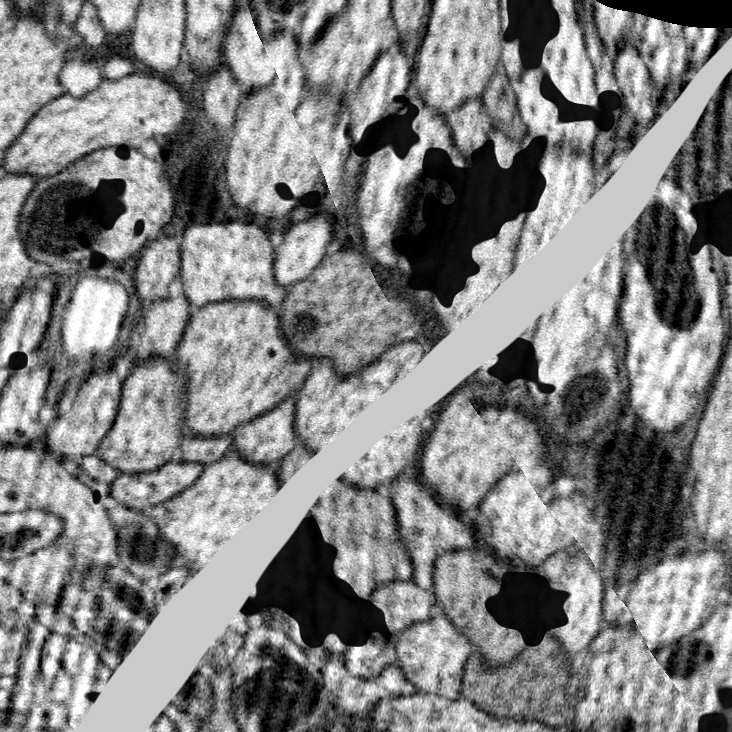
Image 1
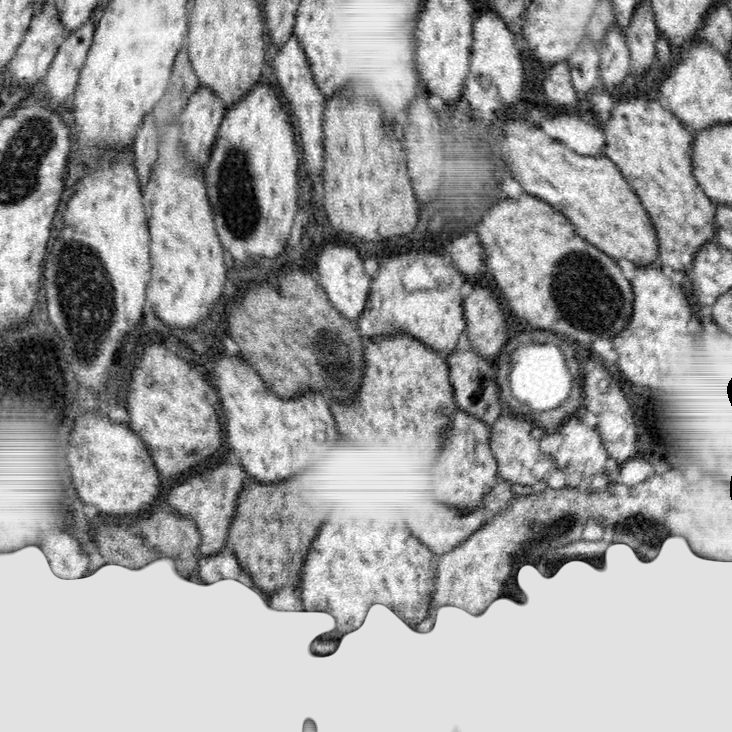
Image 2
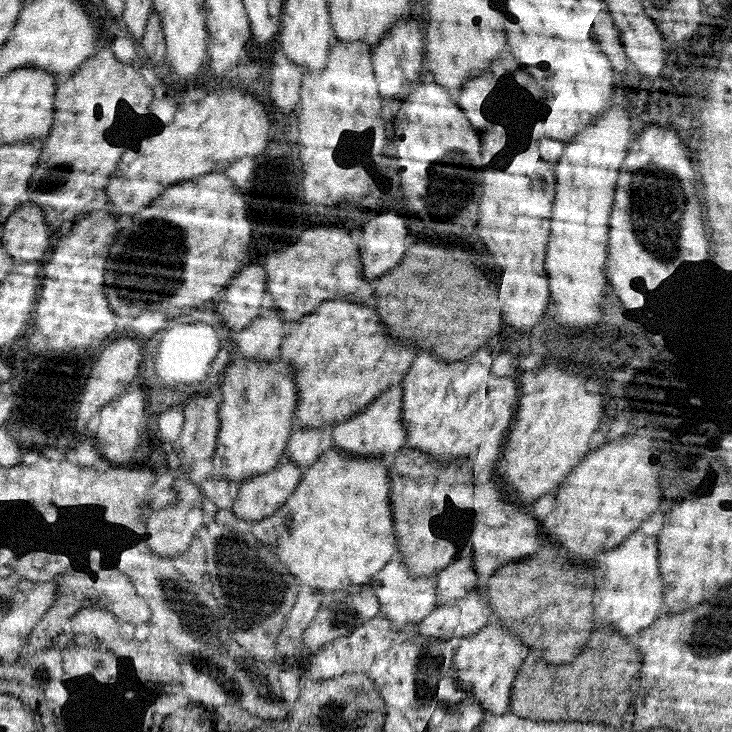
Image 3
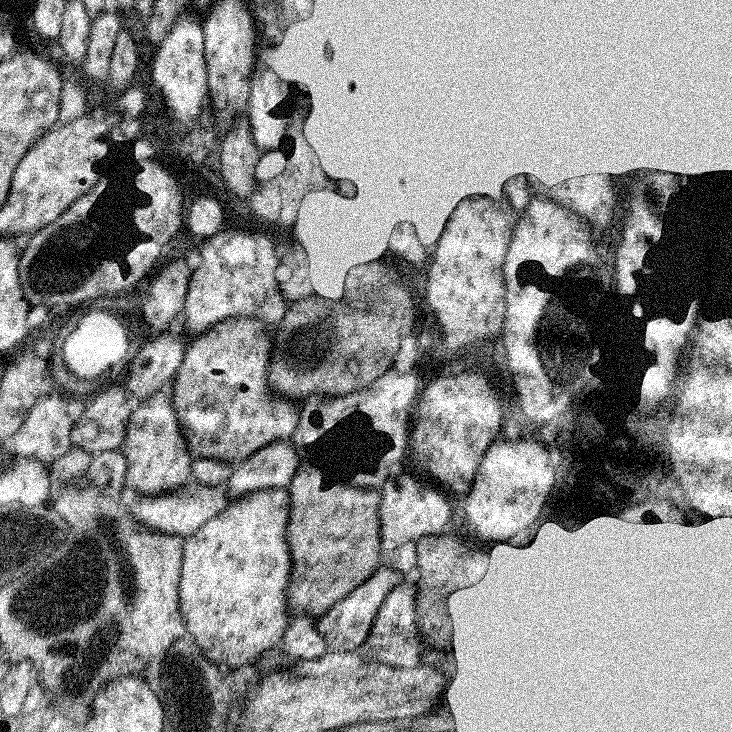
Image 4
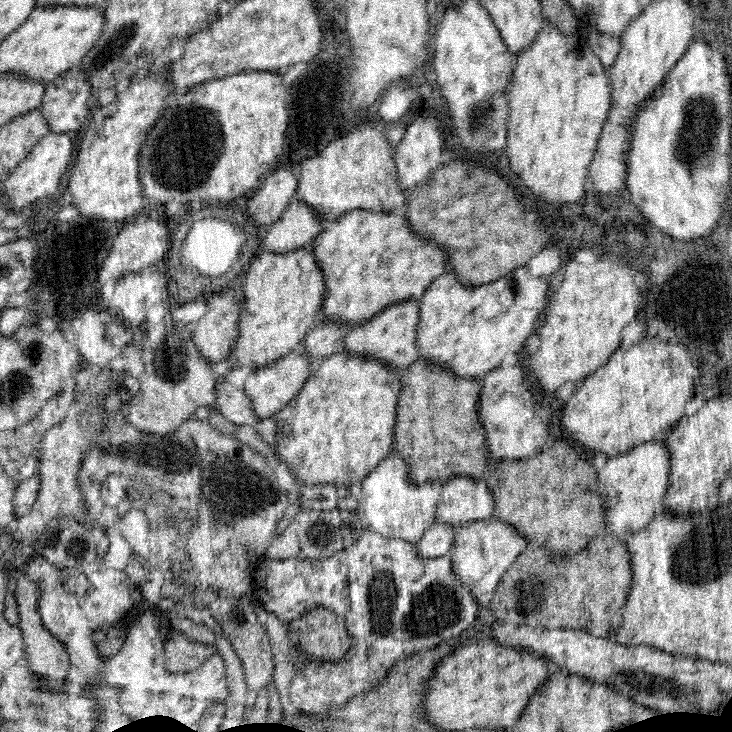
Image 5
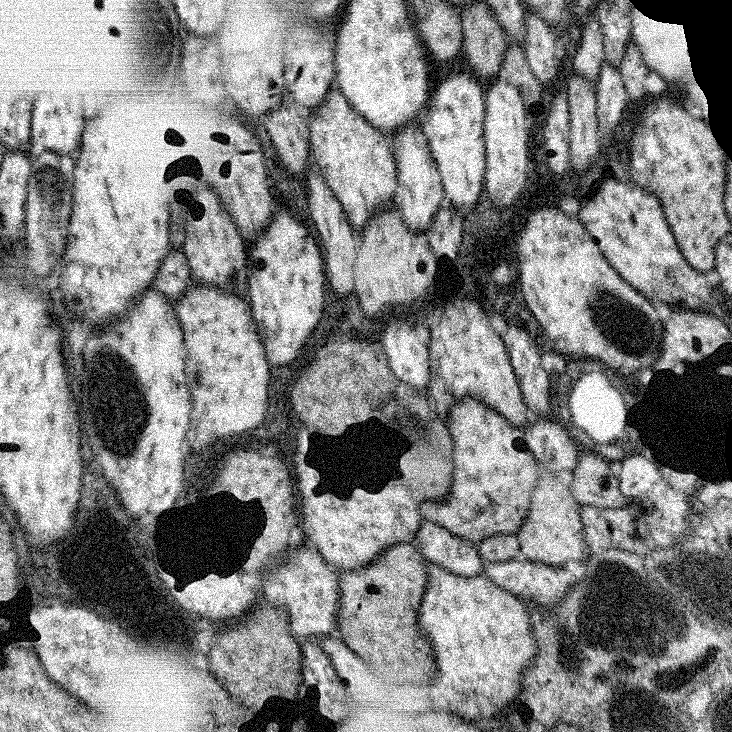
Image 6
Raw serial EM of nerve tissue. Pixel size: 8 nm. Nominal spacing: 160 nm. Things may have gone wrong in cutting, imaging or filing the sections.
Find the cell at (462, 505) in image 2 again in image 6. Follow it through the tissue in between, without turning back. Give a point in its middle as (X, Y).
(551, 532)

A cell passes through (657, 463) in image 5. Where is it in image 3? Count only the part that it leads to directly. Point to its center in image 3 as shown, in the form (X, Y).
(628, 591)

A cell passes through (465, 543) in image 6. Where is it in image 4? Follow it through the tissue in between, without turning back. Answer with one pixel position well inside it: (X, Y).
(271, 467)

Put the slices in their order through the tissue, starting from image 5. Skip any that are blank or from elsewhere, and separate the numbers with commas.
5, 3, 1, 2, 4, 6

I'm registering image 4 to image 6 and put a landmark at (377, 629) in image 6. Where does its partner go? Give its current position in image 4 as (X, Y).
(314, 580)

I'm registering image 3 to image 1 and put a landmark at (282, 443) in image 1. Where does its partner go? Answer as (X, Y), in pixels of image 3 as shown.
(367, 464)

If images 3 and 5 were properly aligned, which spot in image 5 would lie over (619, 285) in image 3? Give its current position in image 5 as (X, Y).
(646, 207)

